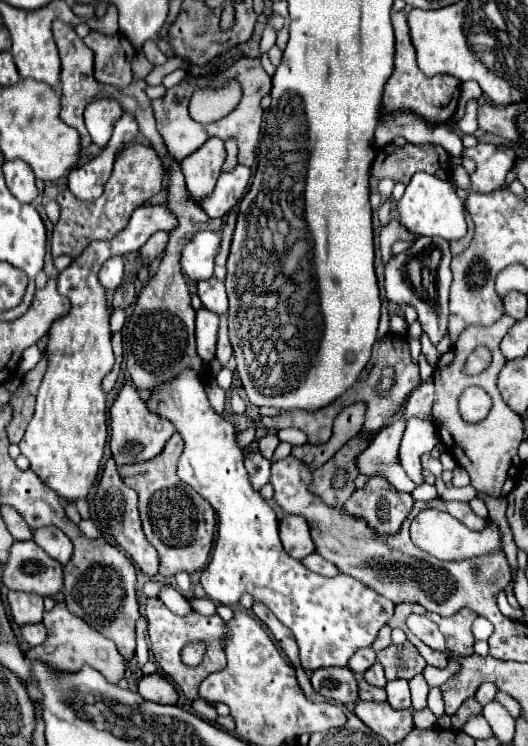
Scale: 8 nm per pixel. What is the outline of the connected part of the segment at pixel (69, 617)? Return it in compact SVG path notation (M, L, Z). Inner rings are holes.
M57 603L51 611L45 611L43 625L47 629L47 639L27 651L27 661L43 661L61 673L73 673L79 671L83 665L91 665L93 669L103 673L109 683L119 683L123 679L125 659L121 659L121 653L117 651L115 643L111 639L105 639L105 635L101 635L99 631L93 631L93 627L89 627L81 617L73 615L65 607L65 603Z

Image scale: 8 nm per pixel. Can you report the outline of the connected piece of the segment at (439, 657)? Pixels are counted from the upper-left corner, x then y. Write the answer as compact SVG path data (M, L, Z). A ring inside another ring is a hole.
M417 645L417 647L419 647L421 655L425 657L425 661L427 661L429 665L435 665L435 667L445 667L445 665L447 665L447 655L445 655L445 653L433 651L433 649L429 649L427 645Z

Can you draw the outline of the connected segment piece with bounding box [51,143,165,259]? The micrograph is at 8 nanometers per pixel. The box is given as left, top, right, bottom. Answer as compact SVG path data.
M137 143L137 145L123 147L115 159L113 173L99 199L81 201L77 197L73 197L69 191L63 191L57 195L57 203L61 205L61 219L53 227L51 255L53 257L71 255L73 259L77 259L91 241L113 239L113 235L117 235L121 229L125 229L125 223L129 223L131 213L161 191L163 175L165 175L163 163L149 145Z

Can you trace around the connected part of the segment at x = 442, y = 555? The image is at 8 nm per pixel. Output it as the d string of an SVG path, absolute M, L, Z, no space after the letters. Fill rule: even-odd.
M425 509L413 519L411 539L419 549L431 553L437 559L447 559L447 561L463 561L463 559L473 559L473 557L503 551L501 531L491 519L487 519L487 527L483 531L471 531L450 514L437 509Z

